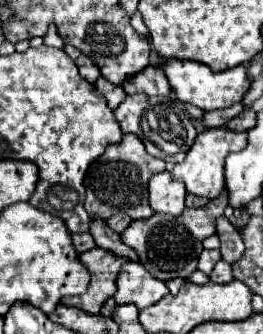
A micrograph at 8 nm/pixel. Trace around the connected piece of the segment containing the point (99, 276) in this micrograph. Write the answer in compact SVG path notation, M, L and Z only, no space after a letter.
M95 247L87 253L81 255L83 265L87 265L87 269L91 271L91 283L85 295L77 295L77 297L67 297L61 303L77 307L85 313L97 315L99 309L103 307L103 303L115 295L117 291L117 273L121 269L123 263L127 263L127 257L119 257L111 251L105 251L101 247Z

